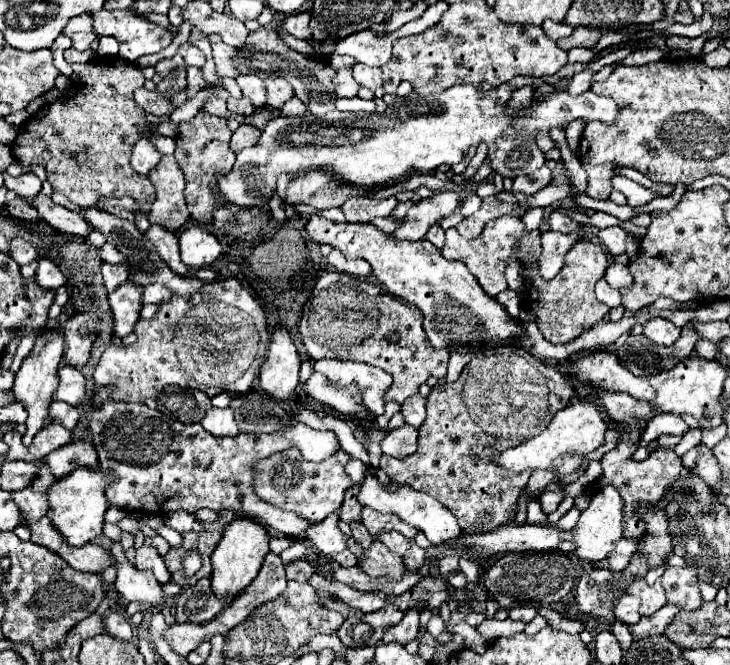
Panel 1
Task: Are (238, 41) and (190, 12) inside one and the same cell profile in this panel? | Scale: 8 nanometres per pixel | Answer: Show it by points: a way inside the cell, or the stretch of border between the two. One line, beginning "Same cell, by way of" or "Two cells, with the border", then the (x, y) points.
Same cell, by way of (227, 35), (209, 24)

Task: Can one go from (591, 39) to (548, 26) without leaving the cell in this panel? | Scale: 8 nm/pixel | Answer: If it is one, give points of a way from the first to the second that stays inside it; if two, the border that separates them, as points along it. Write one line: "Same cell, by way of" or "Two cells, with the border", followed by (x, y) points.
Two cells, with the border (557, 42), (559, 39), (569, 37), (569, 35), (574, 31), (574, 28)

